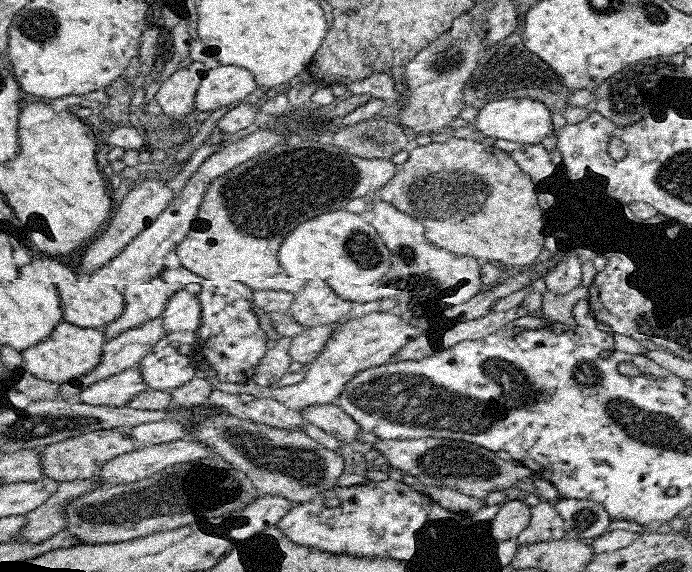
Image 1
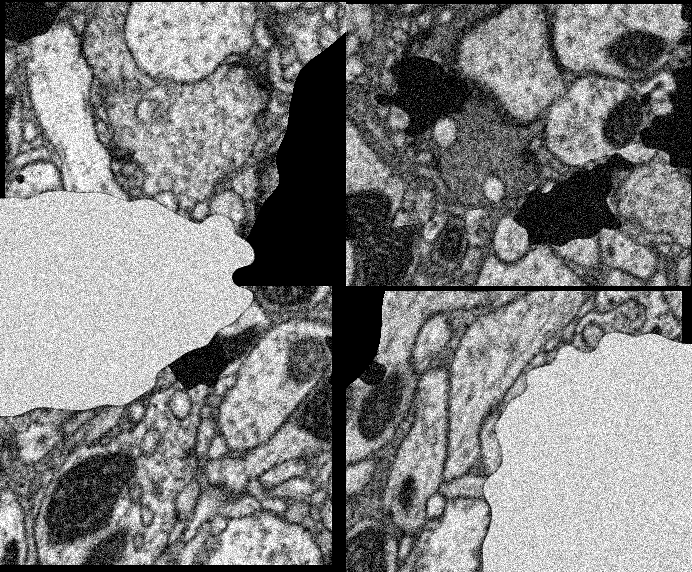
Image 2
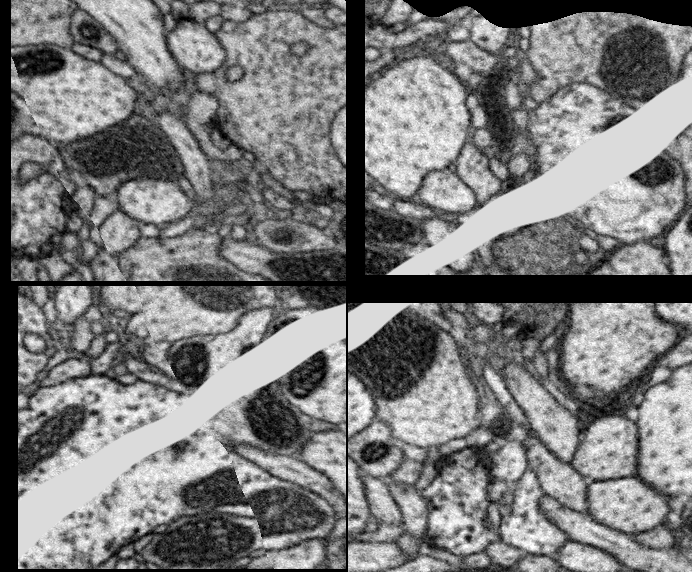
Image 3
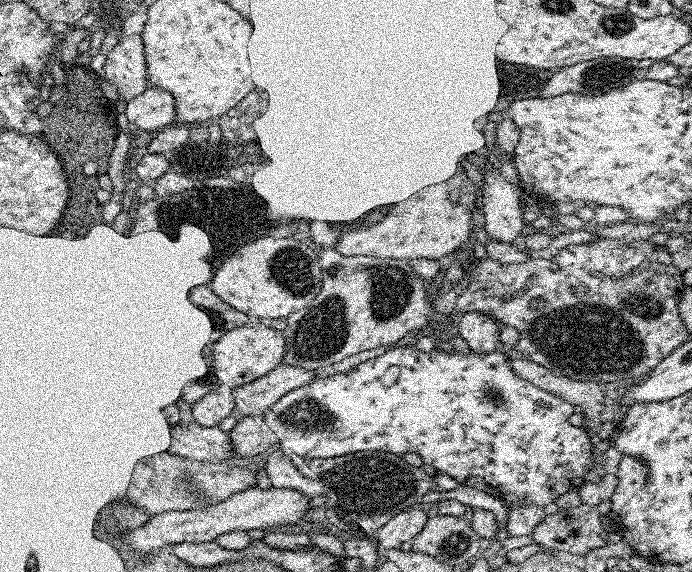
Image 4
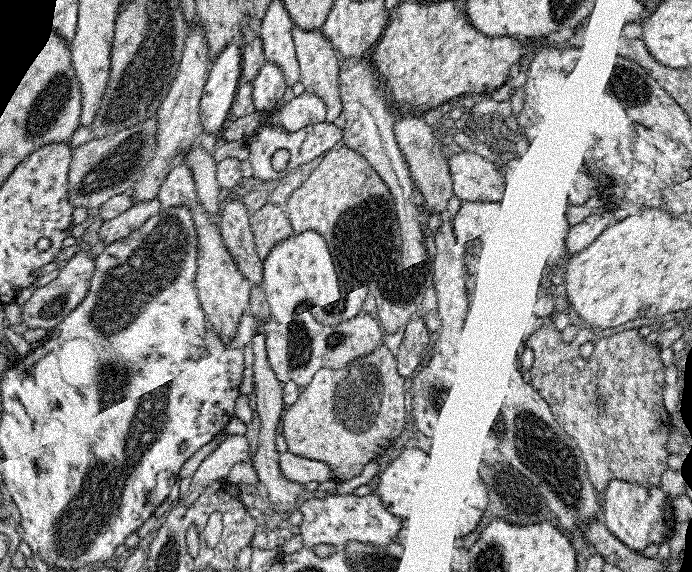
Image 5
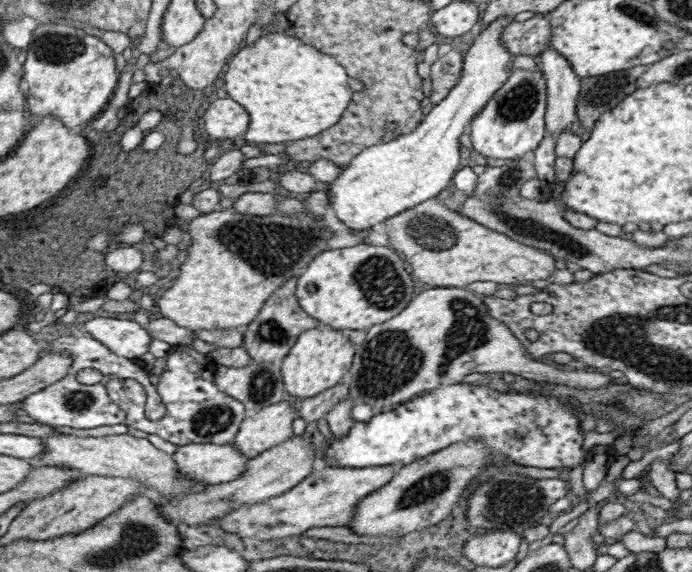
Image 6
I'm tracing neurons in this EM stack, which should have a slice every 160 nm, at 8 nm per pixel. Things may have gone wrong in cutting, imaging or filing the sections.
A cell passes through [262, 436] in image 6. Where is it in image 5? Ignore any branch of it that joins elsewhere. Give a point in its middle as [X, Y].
[235, 230]

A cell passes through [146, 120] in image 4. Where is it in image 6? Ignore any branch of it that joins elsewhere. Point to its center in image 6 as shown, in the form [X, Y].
[224, 119]

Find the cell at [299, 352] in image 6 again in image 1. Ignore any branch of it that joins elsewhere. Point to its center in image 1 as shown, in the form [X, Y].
[371, 340]

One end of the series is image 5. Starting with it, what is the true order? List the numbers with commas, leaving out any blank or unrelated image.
5, 1, 3, 4, 2, 6

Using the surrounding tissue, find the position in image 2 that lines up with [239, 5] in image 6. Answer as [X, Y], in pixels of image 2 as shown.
[272, 18]

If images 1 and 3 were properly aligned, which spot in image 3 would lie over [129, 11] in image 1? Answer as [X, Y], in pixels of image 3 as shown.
[537, 116]

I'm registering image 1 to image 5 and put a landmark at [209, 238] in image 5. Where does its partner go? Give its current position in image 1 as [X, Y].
[351, 357]

